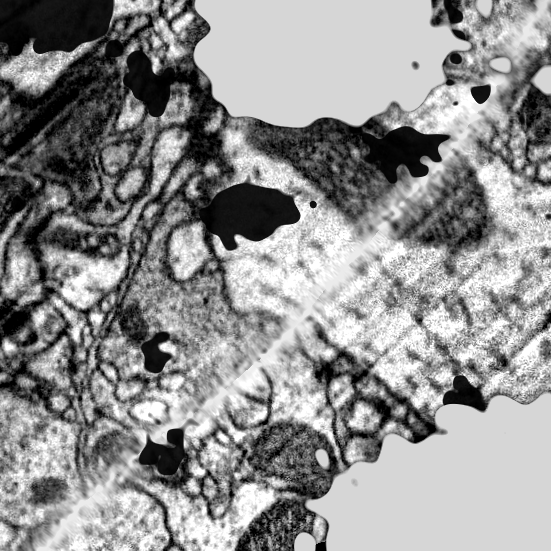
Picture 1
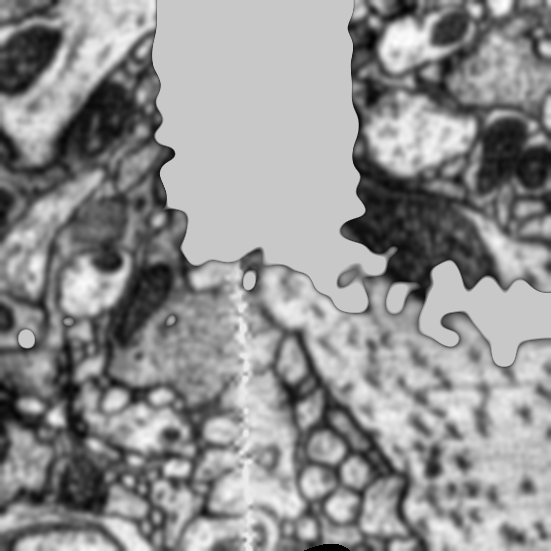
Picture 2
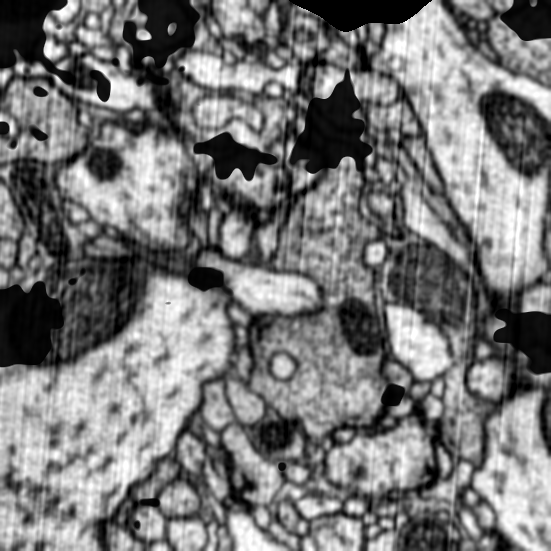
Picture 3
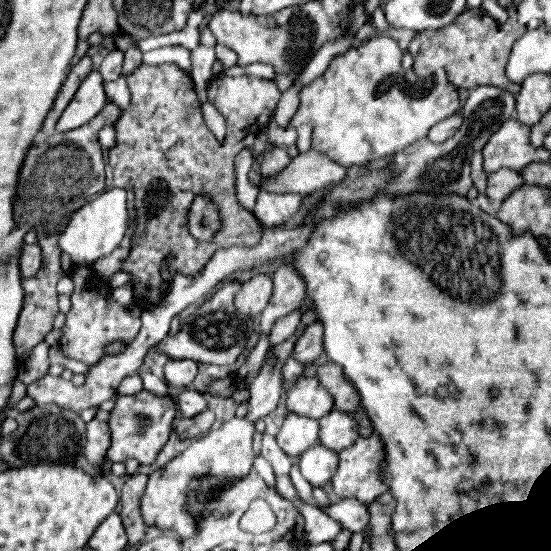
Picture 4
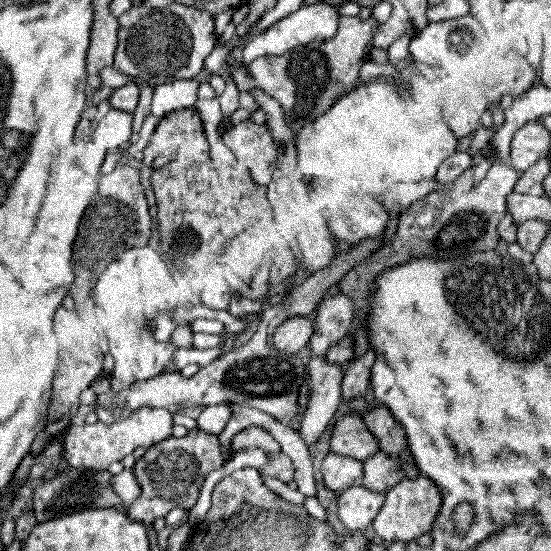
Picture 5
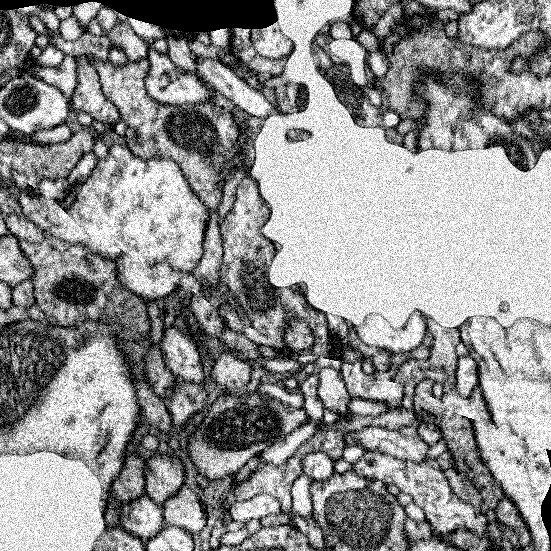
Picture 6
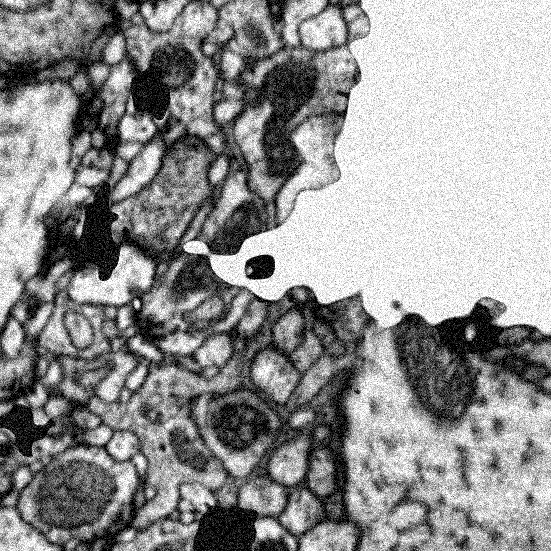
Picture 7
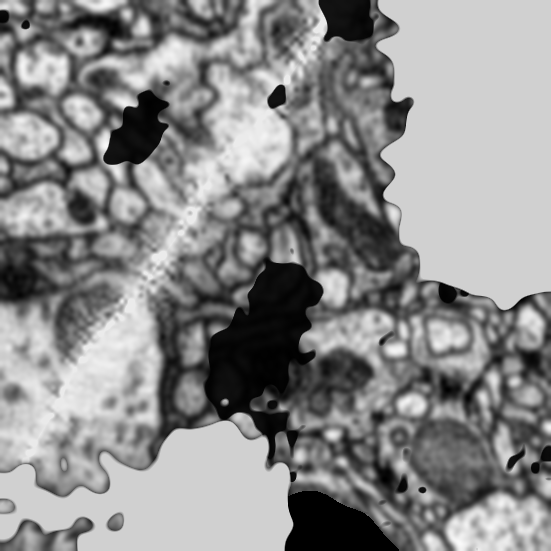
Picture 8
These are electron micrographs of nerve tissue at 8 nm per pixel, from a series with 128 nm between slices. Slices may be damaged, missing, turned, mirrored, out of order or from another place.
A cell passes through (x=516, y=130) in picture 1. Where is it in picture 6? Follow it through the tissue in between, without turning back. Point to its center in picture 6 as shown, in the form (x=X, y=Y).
(x=22, y=296)

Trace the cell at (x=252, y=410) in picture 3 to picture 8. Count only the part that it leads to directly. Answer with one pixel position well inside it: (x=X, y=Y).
(x=331, y=286)

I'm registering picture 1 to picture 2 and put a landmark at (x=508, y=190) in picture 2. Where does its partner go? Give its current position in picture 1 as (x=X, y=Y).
(x=518, y=140)

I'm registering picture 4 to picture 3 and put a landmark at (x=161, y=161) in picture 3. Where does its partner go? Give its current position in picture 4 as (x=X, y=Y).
(x=336, y=83)

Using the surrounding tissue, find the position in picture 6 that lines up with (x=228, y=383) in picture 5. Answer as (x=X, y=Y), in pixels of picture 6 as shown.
(x=292, y=428)

